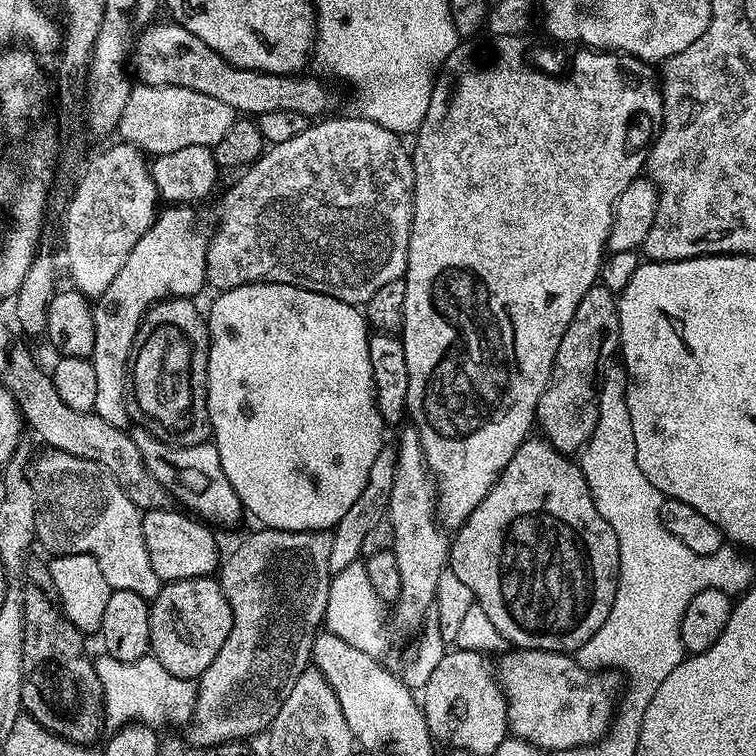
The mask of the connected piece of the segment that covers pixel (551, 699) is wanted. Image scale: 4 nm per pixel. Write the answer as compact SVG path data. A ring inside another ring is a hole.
M533 648L508 650L500 660L498 683L508 704L508 730L517 740L525 740L545 753L559 754L567 748L578 748L581 744L592 744L608 729L614 715L614 696L599 680L599 675L577 664L571 655L562 652L543 652Z

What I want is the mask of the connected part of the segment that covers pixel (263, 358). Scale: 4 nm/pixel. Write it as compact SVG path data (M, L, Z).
M267 282L243 284L237 288L225 288L217 296L220 297L213 302L212 309L207 309L206 312L206 319L208 321L208 417L212 423L211 439L214 441L218 450L218 458L222 462L222 470L226 474L230 486L234 486L243 511L247 515L249 512L250 515L257 516L261 520L259 523L263 527L277 528L278 530L286 530L287 532L322 532L331 530L336 527L336 523L342 518L342 514L346 514L346 510L350 510L350 506L354 506L354 502L358 502L358 494L362 494L362 489L366 486L366 477L370 474L370 466L374 463L374 458L378 458L378 454L386 446L386 440L384 440L386 425L384 419L380 416L379 410L376 408L376 391L372 389L370 350L368 349L370 325L365 313L357 305L347 304L333 296L327 296L321 292L306 290L298 286L290 286L289 284L269 284Z

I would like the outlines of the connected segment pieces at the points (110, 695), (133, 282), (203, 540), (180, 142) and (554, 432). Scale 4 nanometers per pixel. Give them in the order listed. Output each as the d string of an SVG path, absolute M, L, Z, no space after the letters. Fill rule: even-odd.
M100 654L100 657L95 657L94 663L104 687L104 719L109 729L123 728L126 724L147 724L149 728L160 730L167 720L176 718L180 726L184 726L191 719L193 706L196 704L196 684L170 674L155 656L143 656L138 658L138 662L118 662L118 658Z
M168 206L157 215L156 221L138 238L134 250L126 257L122 270L114 277L114 282L106 286L101 296L95 297L92 304L94 314L94 350L90 357L94 366L97 390L94 397L92 411L102 422L108 422L110 426L127 429L128 408L130 412L130 361L134 351L136 335L144 316L154 305L161 300L173 298L196 298L203 288L206 288L208 279L208 245L206 236L196 229L196 216L193 209L188 206Z
M168 506L154 508L145 511L142 516L146 554L150 554L150 566L154 574L158 574L164 582L185 580L195 576L212 576L218 568L216 540L212 537L213 529L207 523L183 511L171 512L170 509Z
M137 83L130 98L126 98L126 110L122 110L118 136L123 143L132 144L155 158L186 146L212 148L222 142L226 130L230 130L237 119L238 113L226 106L226 102L217 102L206 94L198 94L198 90Z
M597 282L586 294L582 294L582 302L578 302L578 310L574 310L574 318L562 334L562 342L558 346L558 354L554 358L552 373L548 379L542 398L538 398L536 407L536 424L539 435L547 440L553 448L565 454L579 453L588 443L598 418L598 397L600 385L604 382L604 374L608 371L620 347L620 305L617 293L606 290Z

